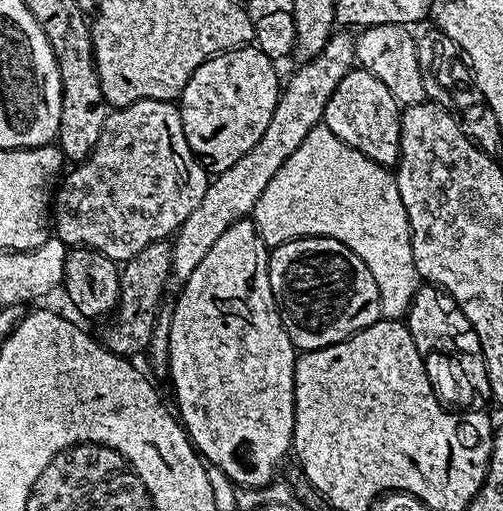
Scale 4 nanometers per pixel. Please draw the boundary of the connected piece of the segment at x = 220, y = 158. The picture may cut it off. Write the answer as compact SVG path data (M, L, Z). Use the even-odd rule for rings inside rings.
M248 44L216 54L193 72L177 105L189 148L204 170L216 175L225 172L225 168L233 168L233 164L261 140L281 93L281 78L279 82L275 66L265 52Z

